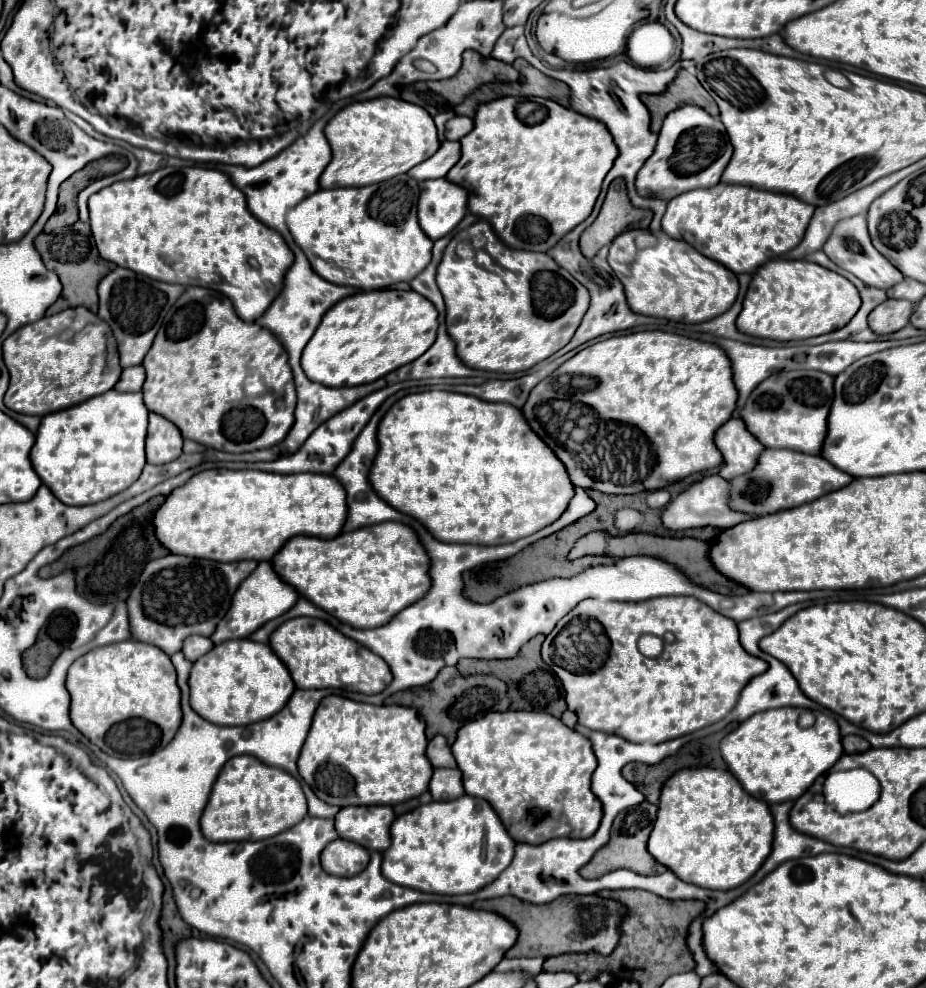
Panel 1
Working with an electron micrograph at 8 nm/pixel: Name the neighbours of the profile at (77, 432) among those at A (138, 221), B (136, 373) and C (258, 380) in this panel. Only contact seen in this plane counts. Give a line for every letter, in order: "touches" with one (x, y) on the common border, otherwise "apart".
A: apart
B: touches (125, 392)
C: touches (143, 402)

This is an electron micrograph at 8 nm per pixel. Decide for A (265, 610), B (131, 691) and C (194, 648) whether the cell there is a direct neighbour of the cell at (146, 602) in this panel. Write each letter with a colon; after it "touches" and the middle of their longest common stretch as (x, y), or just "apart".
A: touches (231, 599)
B: touches (140, 640)
C: touches (192, 634)

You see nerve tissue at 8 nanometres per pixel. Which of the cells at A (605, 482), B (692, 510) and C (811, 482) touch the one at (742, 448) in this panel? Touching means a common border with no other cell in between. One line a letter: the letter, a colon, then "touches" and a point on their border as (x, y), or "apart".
A: touches (715, 443)
B: touches (722, 477)
C: touches (749, 469)

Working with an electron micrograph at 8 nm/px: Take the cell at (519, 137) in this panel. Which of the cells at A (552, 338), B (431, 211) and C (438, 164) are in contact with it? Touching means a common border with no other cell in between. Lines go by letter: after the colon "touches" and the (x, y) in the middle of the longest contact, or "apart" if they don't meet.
A: touches (507, 244)
B: touches (460, 187)
C: touches (457, 161)

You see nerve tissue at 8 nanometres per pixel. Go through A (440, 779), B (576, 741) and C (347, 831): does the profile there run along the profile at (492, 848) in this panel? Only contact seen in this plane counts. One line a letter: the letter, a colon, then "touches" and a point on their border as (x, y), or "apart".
A: touches (448, 800)
B: touches (495, 812)
C: touches (390, 834)

